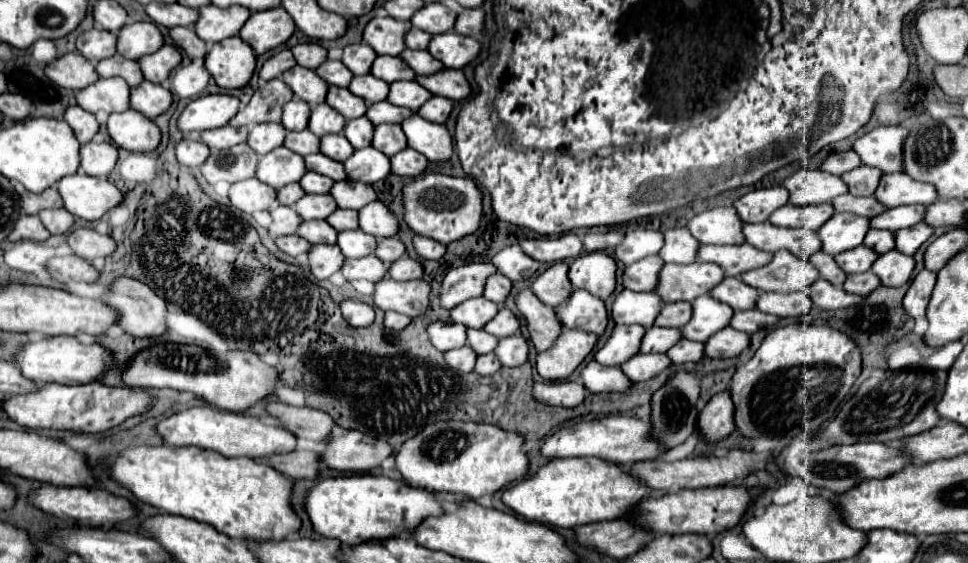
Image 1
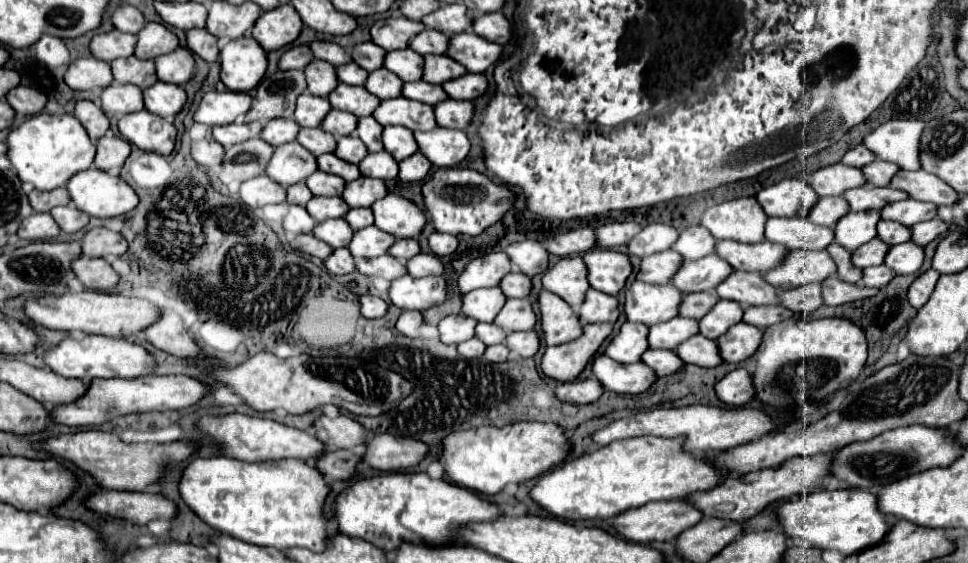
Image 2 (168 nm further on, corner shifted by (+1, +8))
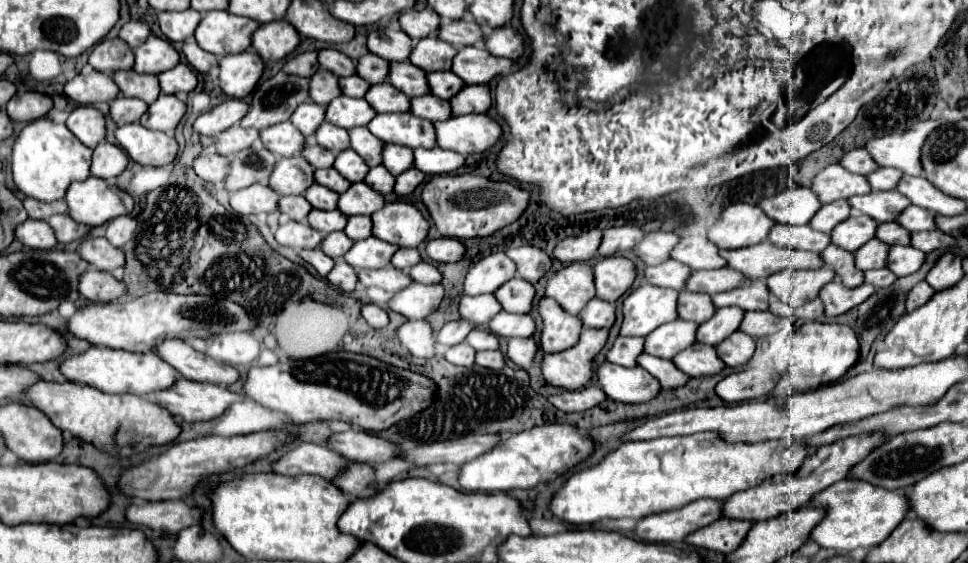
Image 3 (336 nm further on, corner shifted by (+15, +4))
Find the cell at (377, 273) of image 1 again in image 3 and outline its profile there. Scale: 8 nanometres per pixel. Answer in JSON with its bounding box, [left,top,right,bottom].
[358,268,412,292]

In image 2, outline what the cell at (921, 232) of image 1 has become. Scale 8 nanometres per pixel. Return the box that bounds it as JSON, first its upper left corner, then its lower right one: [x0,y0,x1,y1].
[910,218,948,246]

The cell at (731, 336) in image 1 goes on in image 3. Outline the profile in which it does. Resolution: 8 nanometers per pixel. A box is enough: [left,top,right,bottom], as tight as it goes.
[716,330,756,368]

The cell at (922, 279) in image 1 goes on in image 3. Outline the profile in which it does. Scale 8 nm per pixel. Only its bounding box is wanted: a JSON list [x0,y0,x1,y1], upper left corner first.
[906,282,934,312]

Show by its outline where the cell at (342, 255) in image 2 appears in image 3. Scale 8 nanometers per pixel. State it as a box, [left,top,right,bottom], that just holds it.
[326,262,358,292]

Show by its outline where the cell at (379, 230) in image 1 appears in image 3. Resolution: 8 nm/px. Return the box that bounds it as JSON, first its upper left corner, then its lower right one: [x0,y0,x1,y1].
[372,202,430,248]

